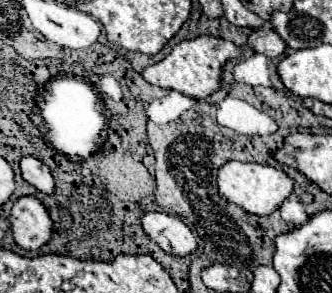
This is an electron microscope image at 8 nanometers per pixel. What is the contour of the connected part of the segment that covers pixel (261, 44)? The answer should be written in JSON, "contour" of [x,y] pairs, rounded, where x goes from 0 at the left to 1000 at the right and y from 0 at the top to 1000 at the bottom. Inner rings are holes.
{"contour":[[[798,75],[780,102],[762,102],[744,123],[744,157],[756,157],[762,171],[774,171],[780,184],[798,184],[810,198],[852,191],[864,171],[864,157],[852,157],[852,137],[816,102],[810,75]]]}

